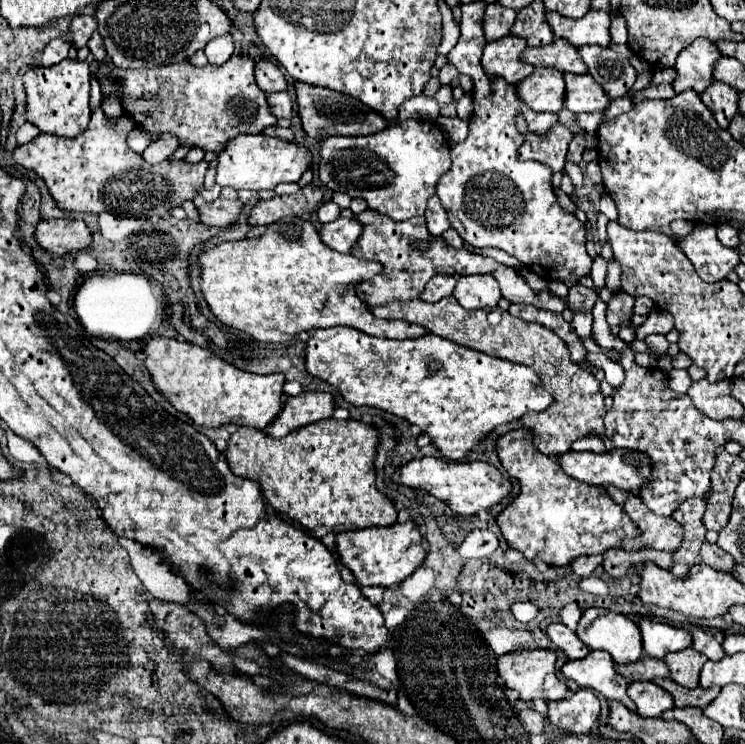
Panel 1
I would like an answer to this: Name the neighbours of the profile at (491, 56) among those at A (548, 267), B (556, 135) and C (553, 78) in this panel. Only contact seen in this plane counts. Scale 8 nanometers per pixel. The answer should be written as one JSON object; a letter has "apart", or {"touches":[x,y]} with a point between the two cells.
{"A":{"touches":[480,62]},"B":"apart","C":{"touches":[527,76]}}

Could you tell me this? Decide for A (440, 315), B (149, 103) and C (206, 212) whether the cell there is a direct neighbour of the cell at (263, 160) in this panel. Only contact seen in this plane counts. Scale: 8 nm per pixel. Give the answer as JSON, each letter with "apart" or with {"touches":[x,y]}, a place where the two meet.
{"A":"apart","B":{"touches":[239,135]},"C":{"touches":[230,187]}}

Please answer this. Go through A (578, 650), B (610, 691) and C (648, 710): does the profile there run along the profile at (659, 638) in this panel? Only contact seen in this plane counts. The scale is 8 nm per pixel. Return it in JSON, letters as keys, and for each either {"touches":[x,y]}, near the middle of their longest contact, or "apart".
{"A":"apart","B":"apart","C":"apart"}

